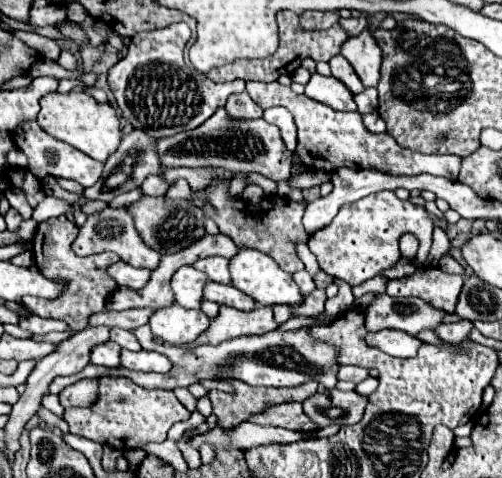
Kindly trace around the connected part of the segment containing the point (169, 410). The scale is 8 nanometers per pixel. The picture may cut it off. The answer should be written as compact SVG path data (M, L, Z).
M101 376L97 378L97 400L89 408L67 408L63 418L69 424L69 432L95 440L99 444L109 444L117 450L121 448L143 448L153 442L163 442L167 430L175 422L185 422L189 410L175 398L171 390L143 388L129 378Z

